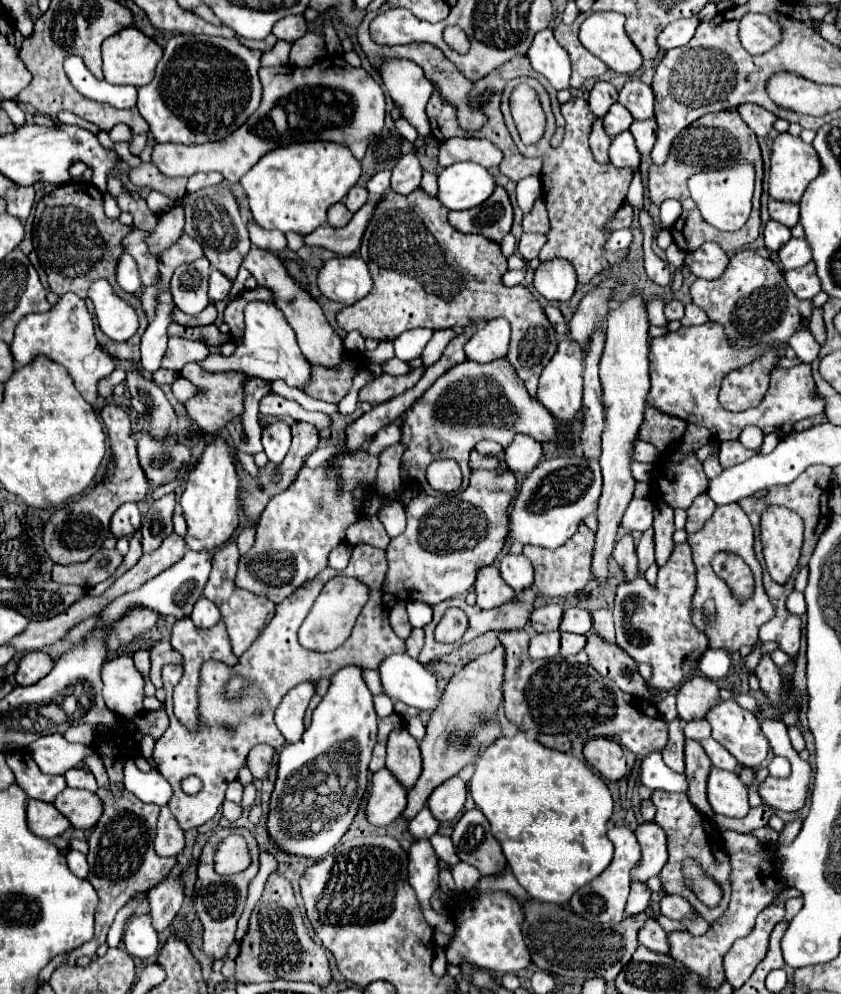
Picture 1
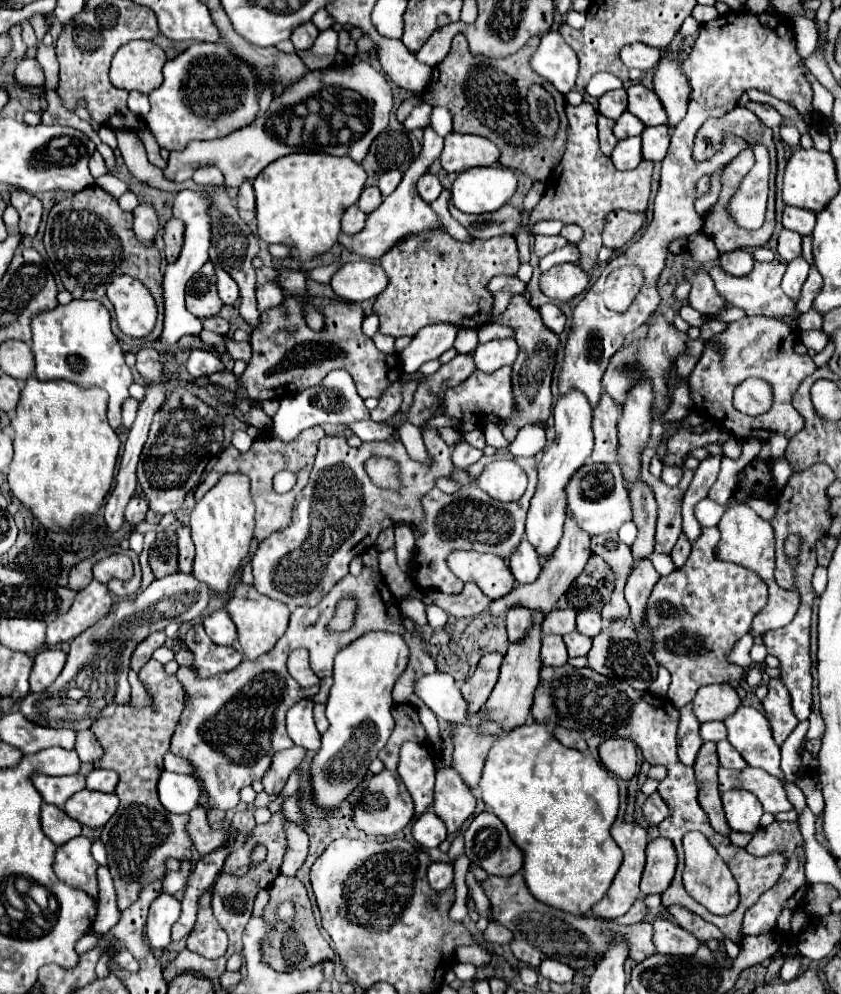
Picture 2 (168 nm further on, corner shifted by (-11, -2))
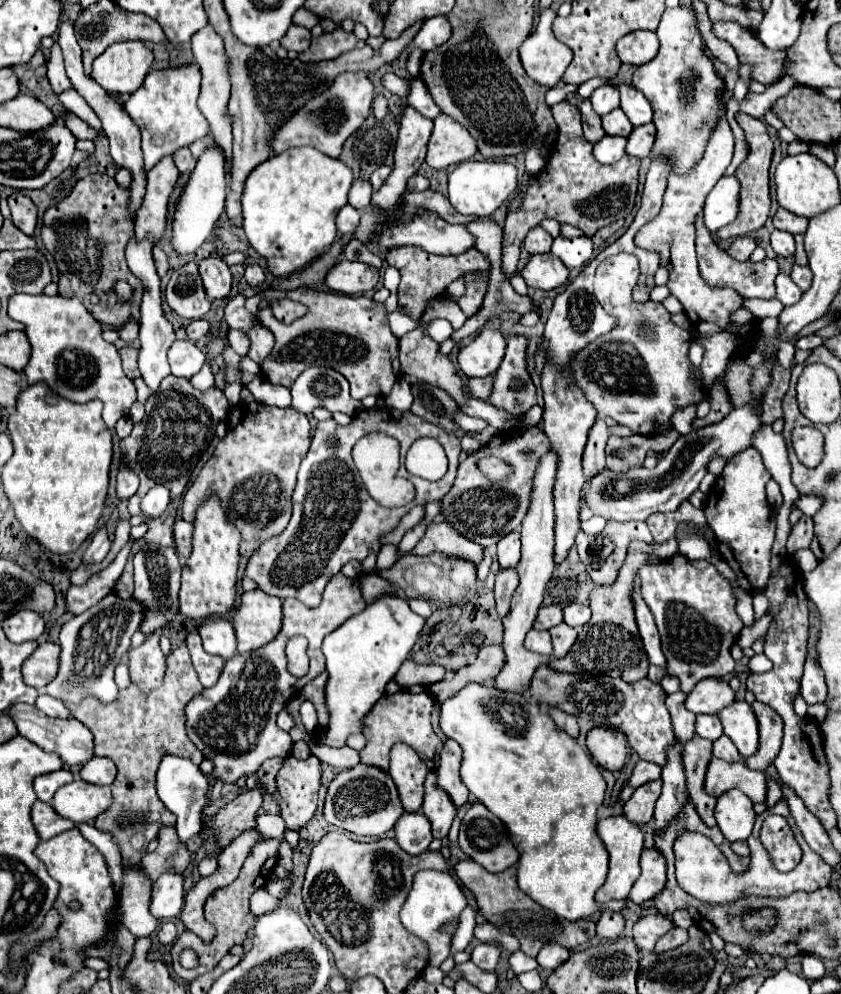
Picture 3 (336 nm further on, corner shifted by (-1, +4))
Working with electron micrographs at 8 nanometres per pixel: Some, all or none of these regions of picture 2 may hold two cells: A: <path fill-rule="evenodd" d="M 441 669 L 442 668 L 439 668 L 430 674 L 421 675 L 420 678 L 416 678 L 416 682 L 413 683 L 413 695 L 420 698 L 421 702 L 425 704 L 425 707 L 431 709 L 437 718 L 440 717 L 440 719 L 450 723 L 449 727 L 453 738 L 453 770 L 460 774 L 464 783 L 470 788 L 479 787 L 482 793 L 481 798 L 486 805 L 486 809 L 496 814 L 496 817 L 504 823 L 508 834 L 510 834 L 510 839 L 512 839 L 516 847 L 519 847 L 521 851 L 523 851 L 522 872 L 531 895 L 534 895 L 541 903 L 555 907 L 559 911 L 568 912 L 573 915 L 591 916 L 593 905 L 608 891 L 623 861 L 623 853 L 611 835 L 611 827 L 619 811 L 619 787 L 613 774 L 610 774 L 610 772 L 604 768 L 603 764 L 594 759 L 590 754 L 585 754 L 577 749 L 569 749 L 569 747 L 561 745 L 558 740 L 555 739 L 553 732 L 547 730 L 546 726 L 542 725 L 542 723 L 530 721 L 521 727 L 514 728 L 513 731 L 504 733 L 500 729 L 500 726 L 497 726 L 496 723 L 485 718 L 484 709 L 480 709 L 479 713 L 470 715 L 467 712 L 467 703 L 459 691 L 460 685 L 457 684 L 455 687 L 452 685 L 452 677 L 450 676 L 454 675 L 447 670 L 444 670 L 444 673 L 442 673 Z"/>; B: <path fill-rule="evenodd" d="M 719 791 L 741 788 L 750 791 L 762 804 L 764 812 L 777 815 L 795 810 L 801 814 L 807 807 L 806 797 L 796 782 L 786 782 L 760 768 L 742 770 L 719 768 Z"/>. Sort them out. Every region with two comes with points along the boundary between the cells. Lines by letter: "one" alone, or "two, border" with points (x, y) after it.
A: two, border (450, 724), (470, 725), (495, 736), (485, 757), (478, 786)
B: two, border (786, 782), (787, 798), (793, 809)

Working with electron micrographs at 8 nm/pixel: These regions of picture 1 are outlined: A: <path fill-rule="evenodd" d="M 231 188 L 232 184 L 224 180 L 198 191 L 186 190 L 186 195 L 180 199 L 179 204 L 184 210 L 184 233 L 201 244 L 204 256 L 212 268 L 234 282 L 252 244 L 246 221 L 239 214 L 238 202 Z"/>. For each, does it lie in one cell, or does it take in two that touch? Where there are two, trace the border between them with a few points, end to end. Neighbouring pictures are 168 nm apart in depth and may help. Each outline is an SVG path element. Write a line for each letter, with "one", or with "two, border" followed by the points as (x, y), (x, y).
A: one

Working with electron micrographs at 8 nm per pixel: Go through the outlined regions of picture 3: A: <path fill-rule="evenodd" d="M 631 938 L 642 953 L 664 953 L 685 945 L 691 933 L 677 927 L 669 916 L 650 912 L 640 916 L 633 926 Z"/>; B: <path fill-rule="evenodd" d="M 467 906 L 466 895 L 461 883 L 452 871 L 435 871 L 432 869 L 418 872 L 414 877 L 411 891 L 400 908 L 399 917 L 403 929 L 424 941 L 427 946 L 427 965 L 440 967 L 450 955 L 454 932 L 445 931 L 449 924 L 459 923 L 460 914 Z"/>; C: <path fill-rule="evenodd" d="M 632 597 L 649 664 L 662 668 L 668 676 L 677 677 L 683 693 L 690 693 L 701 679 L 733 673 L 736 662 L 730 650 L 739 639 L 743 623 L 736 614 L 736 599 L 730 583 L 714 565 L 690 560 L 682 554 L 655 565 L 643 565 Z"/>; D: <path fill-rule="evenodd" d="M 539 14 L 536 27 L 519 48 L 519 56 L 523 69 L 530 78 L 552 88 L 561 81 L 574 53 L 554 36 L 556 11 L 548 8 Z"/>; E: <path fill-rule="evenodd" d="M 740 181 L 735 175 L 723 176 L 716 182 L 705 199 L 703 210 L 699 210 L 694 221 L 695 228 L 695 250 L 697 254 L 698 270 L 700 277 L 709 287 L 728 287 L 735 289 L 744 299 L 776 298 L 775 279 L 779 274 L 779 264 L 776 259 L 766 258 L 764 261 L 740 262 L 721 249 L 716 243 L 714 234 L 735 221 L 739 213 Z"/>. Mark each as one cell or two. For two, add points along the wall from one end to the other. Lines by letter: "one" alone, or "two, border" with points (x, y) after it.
A: two, border (676, 926), (655, 943), (654, 951)
B: one
C: two, border (639, 584), (642, 600), (654, 617), (660, 638), (661, 651), (666, 661), (666, 669)
D: one
E: two, border (703, 210), (704, 224), (713, 234)

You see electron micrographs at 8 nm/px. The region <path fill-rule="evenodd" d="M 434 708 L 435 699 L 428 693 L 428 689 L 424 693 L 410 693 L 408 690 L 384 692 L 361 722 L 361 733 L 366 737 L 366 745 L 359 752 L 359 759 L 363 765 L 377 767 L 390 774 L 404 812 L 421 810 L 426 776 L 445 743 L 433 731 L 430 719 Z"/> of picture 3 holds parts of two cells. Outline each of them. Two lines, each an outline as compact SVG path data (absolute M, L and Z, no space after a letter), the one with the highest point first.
M401 690L394 693L384 692L371 711L362 719L362 731L366 737L366 745L359 752L359 759L363 765L377 767L383 771L389 771L389 754L397 743L410 745L418 752L427 768L432 769L432 763L443 749L444 741L433 731L431 723L432 711L435 708L435 699L428 693L410 693L408 690Z
M403 743L393 746L389 758L390 767L387 772L394 780L404 812L418 812L423 805L424 783L429 769L418 752Z

